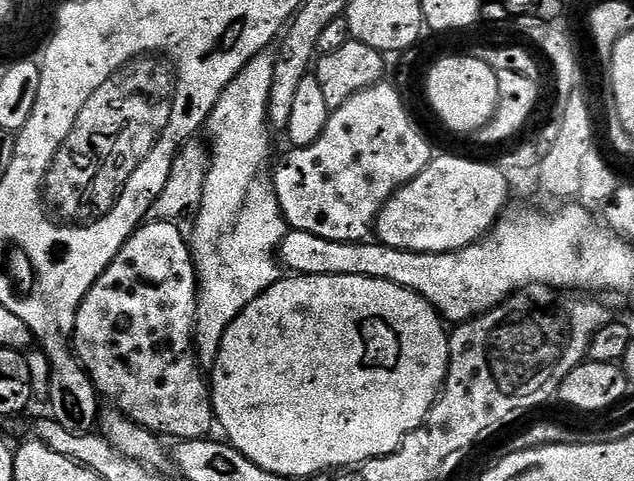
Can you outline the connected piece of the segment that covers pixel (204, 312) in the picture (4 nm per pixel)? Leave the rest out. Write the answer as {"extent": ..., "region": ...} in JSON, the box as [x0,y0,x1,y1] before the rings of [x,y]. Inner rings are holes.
{"extent":[190,54,287,365],"region":[[[271,54],[254,56],[247,65],[233,78],[221,94],[217,106],[212,110],[205,125],[206,139],[209,141],[211,165],[206,178],[201,206],[194,217],[195,233],[190,233],[191,259],[195,262],[197,277],[197,307],[195,309],[195,350],[200,365],[214,365],[221,338],[225,330],[269,286],[281,278],[281,265],[277,259],[279,243],[287,237],[287,221],[277,202],[272,181],[263,177],[263,171],[271,160],[272,129],[267,123],[269,90],[273,86],[273,66],[275,57]]]}

